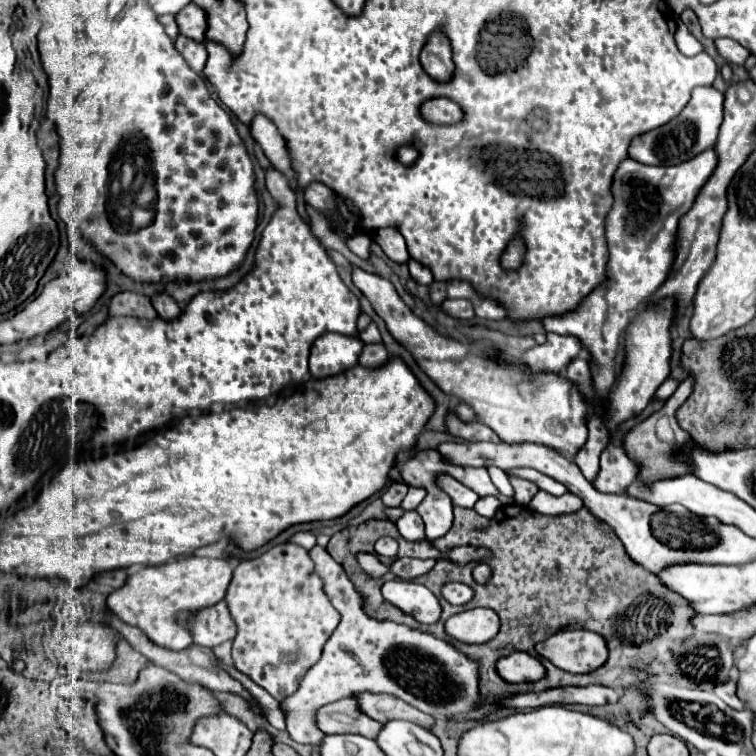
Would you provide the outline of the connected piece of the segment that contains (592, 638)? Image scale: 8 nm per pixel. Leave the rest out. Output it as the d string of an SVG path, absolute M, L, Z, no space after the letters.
M565 629L535 645L535 651L569 673L589 673L605 663L605 639L585 629Z

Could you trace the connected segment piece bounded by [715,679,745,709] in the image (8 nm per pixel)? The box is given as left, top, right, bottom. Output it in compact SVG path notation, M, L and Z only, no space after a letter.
M735 679L719 683L715 687L715 695L721 697L727 705L733 705L733 709L743 709L745 707L745 701L739 699L739 695L737 695L737 681Z

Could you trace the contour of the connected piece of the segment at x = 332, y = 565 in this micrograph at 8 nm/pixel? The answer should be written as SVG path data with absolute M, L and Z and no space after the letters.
M315 545L309 549L309 557L315 561L315 573L321 577L323 591L339 611L341 621L333 633L333 641L327 641L321 659L307 671L299 689L281 701L281 711L293 741L321 745L325 733L317 727L317 709L353 693L389 693L435 719L471 711L481 703L475 661L429 633L367 617L361 609L361 595L327 549Z

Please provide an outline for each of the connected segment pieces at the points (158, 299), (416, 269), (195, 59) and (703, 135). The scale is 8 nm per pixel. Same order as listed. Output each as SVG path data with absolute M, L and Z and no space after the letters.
M157 293L151 297L151 303L155 307L155 311L159 313L161 319L175 319L179 315L179 305L177 301L167 295L167 293Z
M411 259L407 265L409 265L411 277L413 277L417 283L423 283L423 285L431 285L431 283L433 283L433 273L431 273L427 267L423 267L421 263L417 263L417 261L413 261L413 259Z
M179 35L175 39L175 47L185 57L185 61L189 63L189 67L195 73L203 73L203 65L207 61L207 51L205 51L205 45L203 43L197 43L197 41L191 41L185 35Z
M695 87L689 105L675 119L653 131L633 137L629 145L629 157L645 165L679 165L715 145L721 121L723 121L723 93L703 93L703 87Z

